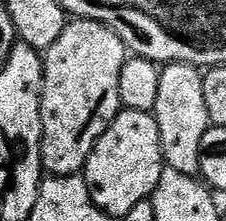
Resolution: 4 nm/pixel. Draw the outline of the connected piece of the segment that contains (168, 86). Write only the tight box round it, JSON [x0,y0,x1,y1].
[154,63,208,176]

